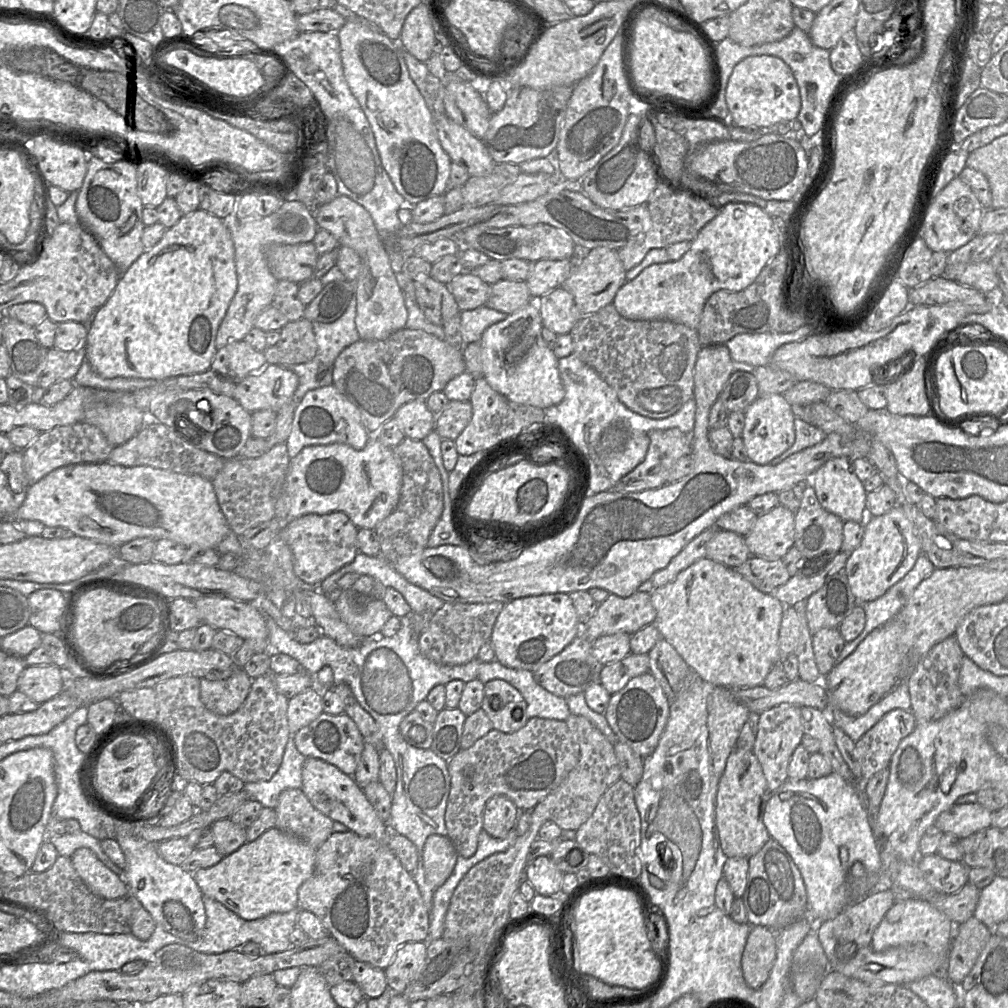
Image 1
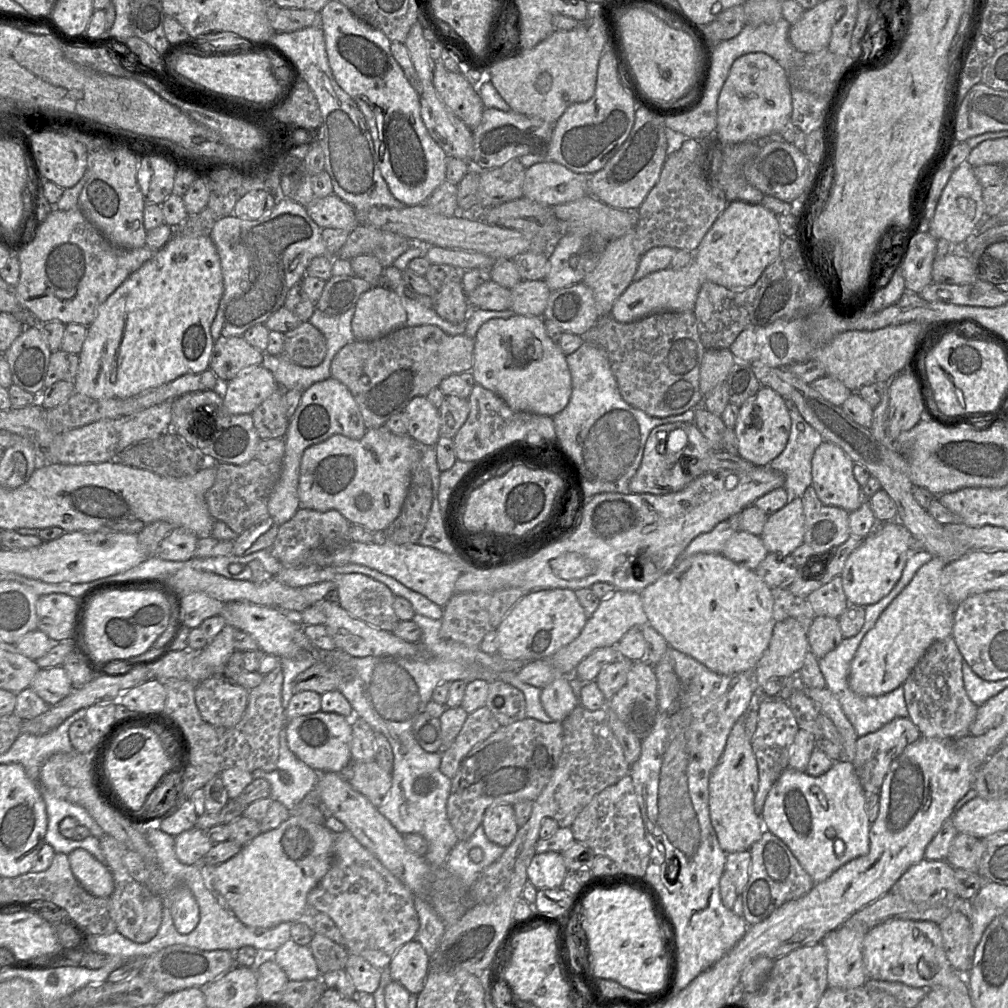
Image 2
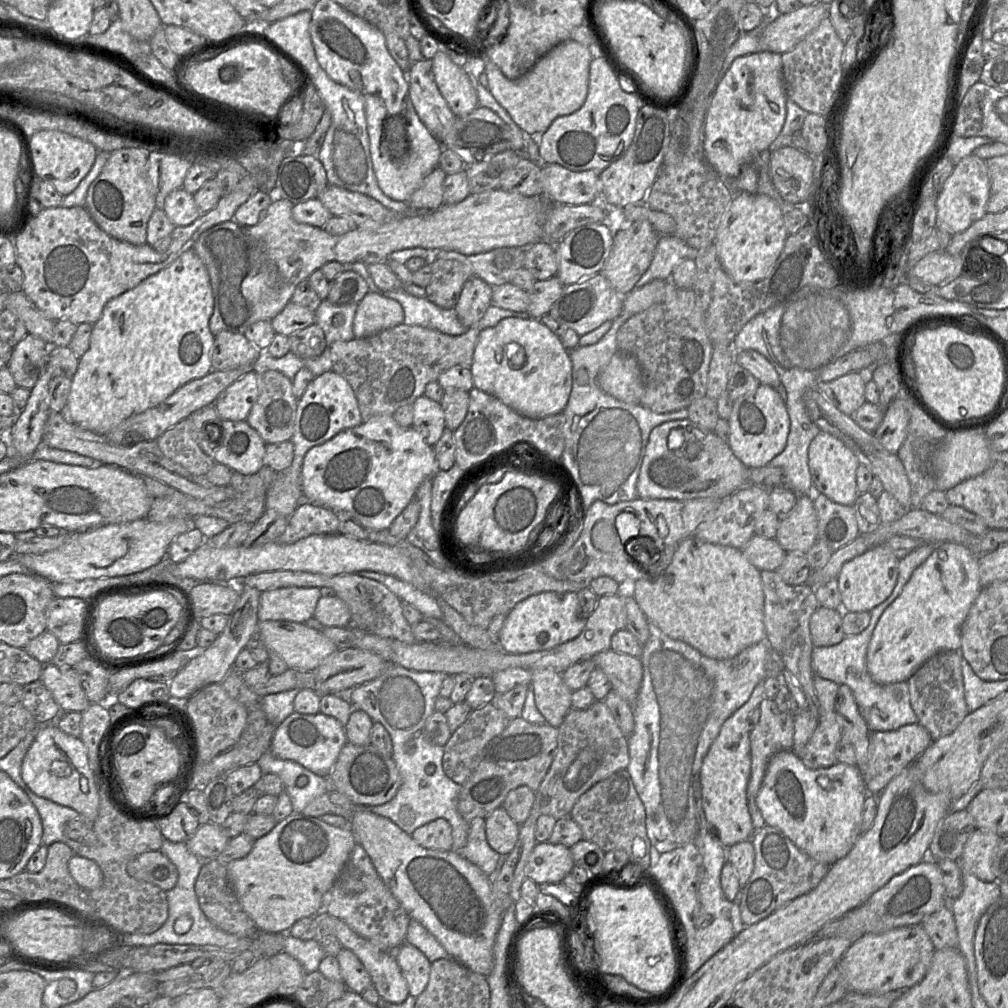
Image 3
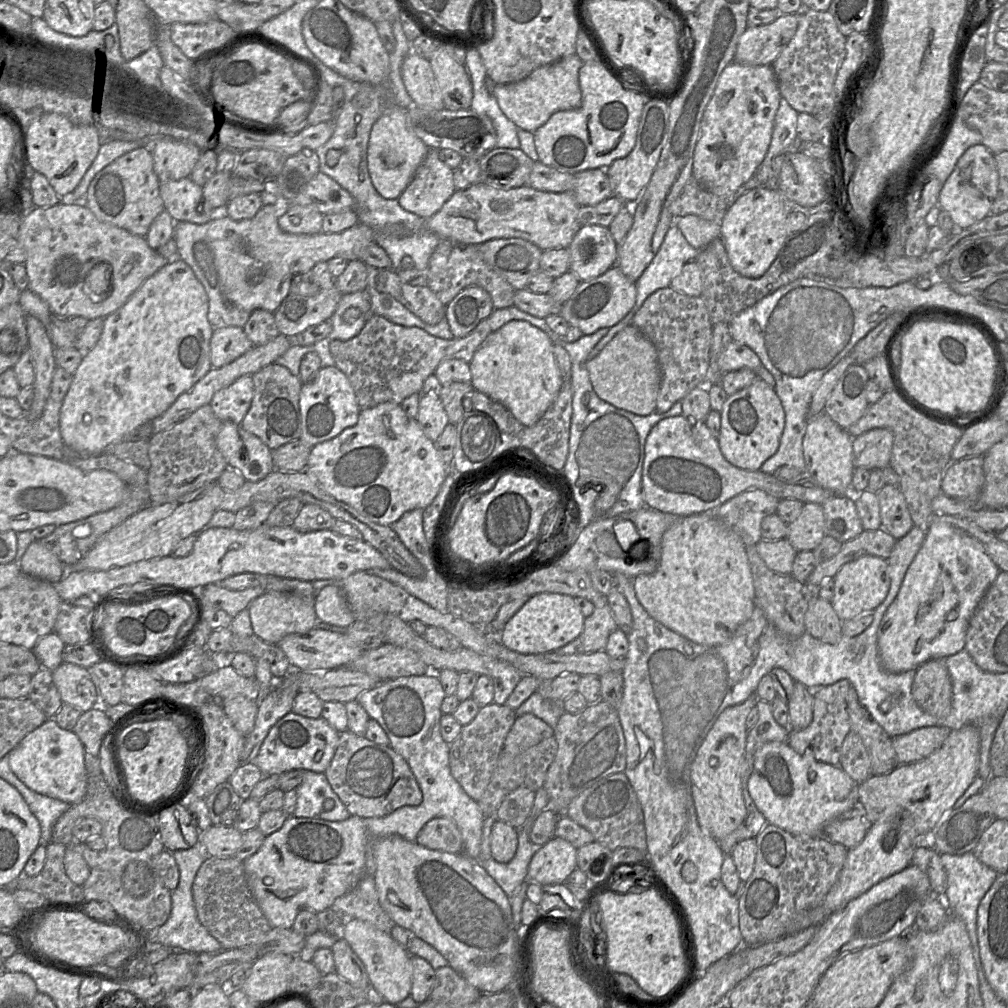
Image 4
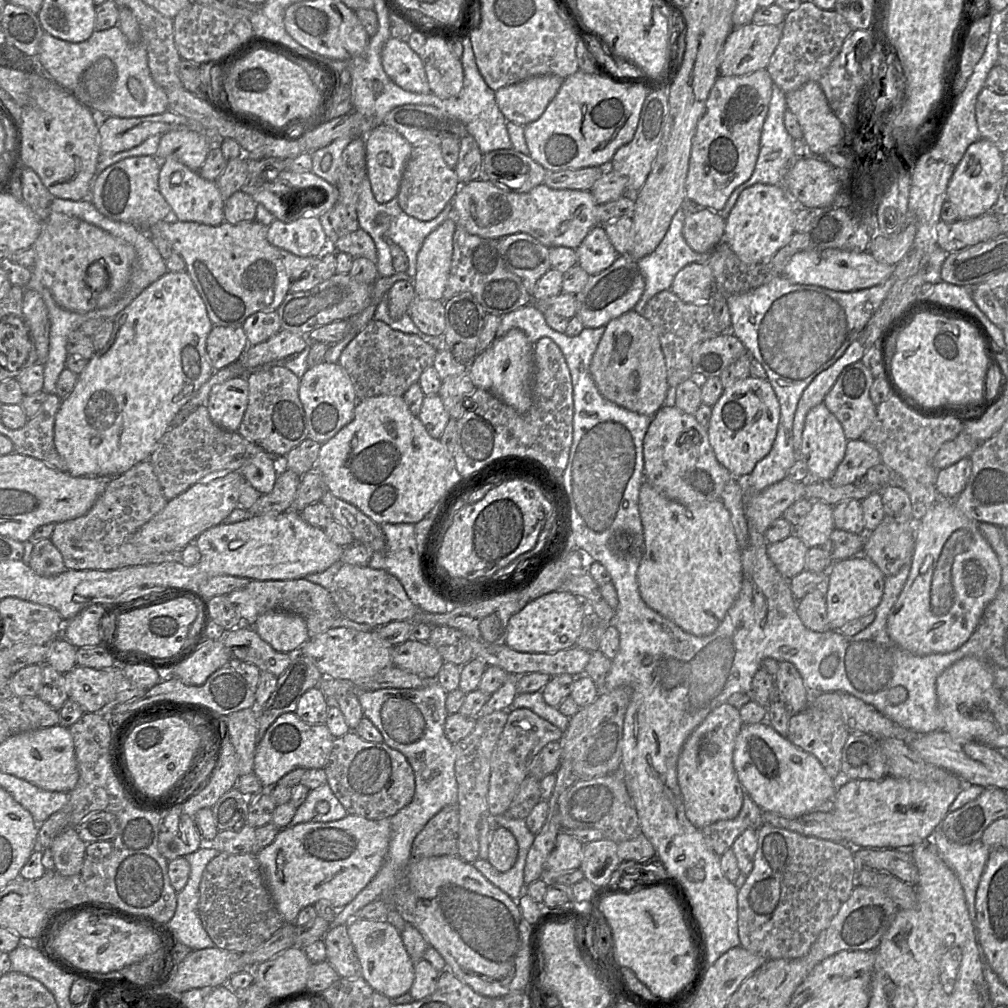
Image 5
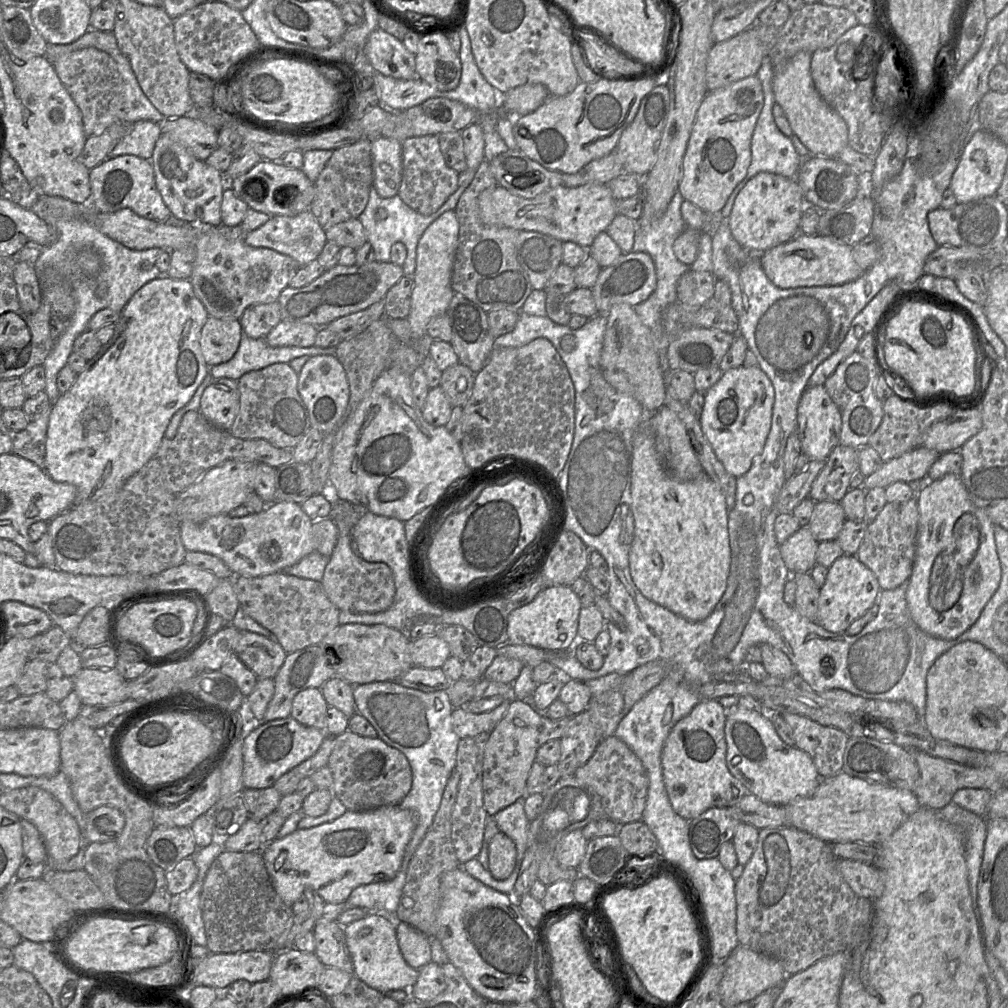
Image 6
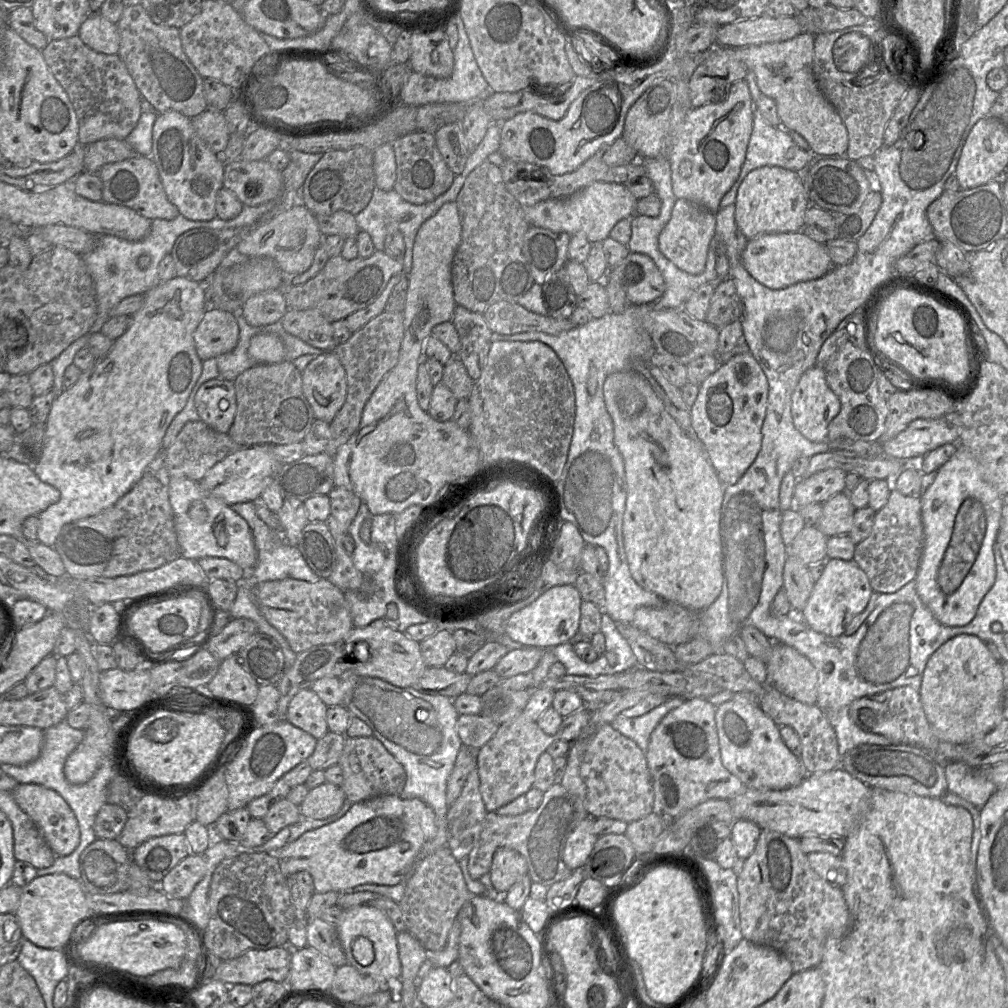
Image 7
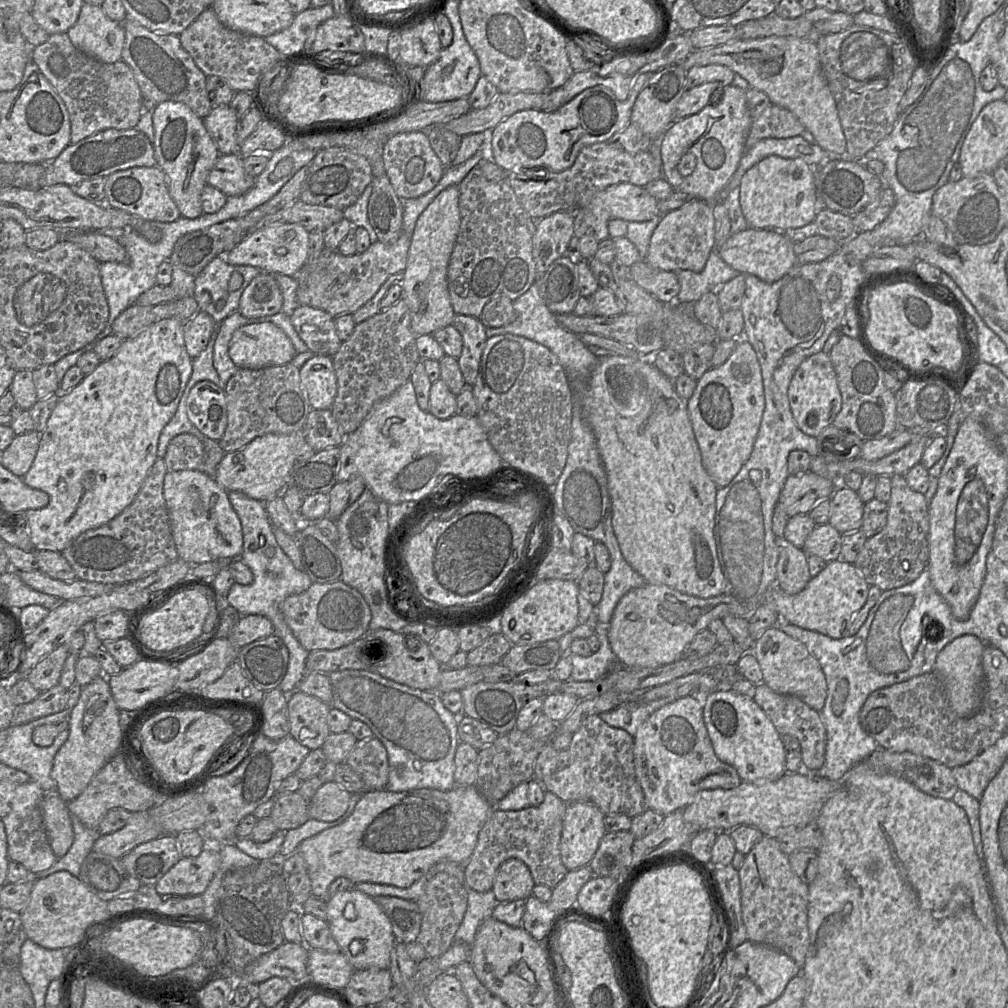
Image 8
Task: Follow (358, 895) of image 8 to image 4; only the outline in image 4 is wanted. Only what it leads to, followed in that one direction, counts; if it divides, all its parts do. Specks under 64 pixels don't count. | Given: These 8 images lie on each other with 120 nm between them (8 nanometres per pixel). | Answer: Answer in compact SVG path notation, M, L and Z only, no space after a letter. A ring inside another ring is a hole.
M346 918L342 926L341 937L365 965L370 986L384 998L385 1002L396 1005L411 993L412 964L407 948L398 944L390 933L375 928L368 922L356 918Z

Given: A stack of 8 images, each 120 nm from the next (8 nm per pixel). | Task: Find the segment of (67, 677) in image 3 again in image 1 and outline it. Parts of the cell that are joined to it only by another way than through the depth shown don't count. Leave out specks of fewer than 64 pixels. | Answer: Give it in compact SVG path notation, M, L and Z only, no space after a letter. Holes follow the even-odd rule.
M53 663L26 666L17 681L17 690L39 704L55 697L63 688L60 667Z

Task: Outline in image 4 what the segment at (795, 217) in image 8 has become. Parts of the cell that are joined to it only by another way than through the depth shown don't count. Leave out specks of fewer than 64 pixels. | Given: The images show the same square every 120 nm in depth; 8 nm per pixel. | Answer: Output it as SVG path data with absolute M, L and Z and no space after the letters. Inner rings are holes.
M757 187L740 196L721 222L721 239L733 269L748 278L765 274L776 259L788 236L788 217L784 197L778 190Z

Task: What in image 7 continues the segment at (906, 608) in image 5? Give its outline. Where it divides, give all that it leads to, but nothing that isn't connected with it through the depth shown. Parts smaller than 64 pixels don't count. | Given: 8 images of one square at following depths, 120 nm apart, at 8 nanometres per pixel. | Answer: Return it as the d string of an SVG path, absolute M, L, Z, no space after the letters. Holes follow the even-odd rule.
M959 443L952 444L956 444L954 455L936 471L933 483L920 496L924 545L914 581L919 598L935 619L942 625L956 627L972 621L980 602L995 582L993 548L1003 503L981 477L978 463L968 448Z

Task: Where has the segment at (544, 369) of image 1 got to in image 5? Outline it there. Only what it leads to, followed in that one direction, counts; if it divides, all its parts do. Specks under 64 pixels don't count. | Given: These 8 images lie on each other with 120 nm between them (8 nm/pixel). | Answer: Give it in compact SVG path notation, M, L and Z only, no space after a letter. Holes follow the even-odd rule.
M510 329L503 337L494 341L468 364L468 373L476 388L493 394L499 400L525 414L532 404L533 347L525 333Z

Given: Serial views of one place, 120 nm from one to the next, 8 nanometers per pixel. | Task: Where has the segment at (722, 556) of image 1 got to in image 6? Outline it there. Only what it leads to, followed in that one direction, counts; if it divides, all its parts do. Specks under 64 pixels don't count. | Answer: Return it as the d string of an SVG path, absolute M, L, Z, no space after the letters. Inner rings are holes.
M800 527L779 545L781 557L791 574L810 573L816 563L816 541L808 527Z

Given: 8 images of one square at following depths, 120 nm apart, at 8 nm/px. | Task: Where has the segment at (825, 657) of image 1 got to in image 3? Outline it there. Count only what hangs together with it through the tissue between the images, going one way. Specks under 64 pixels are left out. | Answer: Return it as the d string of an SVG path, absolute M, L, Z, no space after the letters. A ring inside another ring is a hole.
M819 606L811 615L809 628L815 647L827 647L840 643L845 634L842 628L842 609Z

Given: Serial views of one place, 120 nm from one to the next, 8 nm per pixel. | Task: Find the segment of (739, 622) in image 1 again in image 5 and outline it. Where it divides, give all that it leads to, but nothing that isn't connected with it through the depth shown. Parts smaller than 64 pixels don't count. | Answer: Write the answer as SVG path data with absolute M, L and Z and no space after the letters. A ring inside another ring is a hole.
M645 480L639 493L639 512L644 533L644 551L637 570L641 598L685 632L695 636L712 634L735 602L743 578L741 548L728 509L721 499L683 505L666 498Z

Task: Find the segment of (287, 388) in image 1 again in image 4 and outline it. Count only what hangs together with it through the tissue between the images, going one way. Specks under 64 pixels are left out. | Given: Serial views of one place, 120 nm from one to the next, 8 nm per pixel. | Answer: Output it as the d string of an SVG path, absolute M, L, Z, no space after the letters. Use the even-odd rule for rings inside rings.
M243 375L229 386L218 390L209 405L221 422L240 424L250 408L252 398L252 377Z

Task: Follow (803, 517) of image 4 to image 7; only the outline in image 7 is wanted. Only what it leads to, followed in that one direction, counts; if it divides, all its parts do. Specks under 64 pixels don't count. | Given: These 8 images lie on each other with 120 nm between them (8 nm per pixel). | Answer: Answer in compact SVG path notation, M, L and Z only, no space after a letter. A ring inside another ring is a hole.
M841 492L822 504L822 514L815 526L828 538L848 535L853 526L855 511L849 493Z

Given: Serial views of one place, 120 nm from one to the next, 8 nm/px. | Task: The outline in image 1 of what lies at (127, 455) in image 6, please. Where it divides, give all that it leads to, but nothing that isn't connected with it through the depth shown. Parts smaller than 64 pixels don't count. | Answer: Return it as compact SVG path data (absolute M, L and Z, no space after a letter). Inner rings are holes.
M200 208L187 215L183 215L173 227L166 230L165 234L156 245L150 249L145 249L127 271L121 274L112 294L107 301L96 310L88 326L88 333L84 345L85 359L88 361L93 371L102 378L136 377L165 380L167 378L205 372L210 369L212 360L216 354L217 331L237 291L237 286L235 248L231 233L227 227L227 221Z

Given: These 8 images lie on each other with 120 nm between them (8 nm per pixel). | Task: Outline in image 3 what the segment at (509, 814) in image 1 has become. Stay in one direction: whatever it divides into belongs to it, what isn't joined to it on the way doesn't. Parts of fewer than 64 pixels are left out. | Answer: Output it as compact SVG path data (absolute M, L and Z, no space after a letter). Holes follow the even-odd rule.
M501 806L485 818L486 839L490 847L502 856L507 856L515 847L519 827Z

